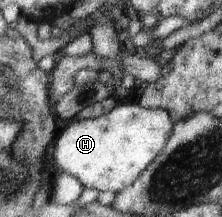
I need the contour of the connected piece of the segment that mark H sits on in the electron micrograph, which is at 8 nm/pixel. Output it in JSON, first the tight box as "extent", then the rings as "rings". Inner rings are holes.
{"extent":[54,102,174,193],"rings":[[[140,102],[118,103],[109,114],[96,119],[77,118],[69,126],[63,128],[55,140],[54,165],[59,172],[71,174],[77,178],[86,188],[119,193],[123,188],[135,184],[135,180],[143,174],[143,170],[149,166],[155,156],[159,155],[159,152],[162,152],[167,138],[171,135],[171,128],[174,128],[174,123],[169,113],[162,108],[143,108]]]}

